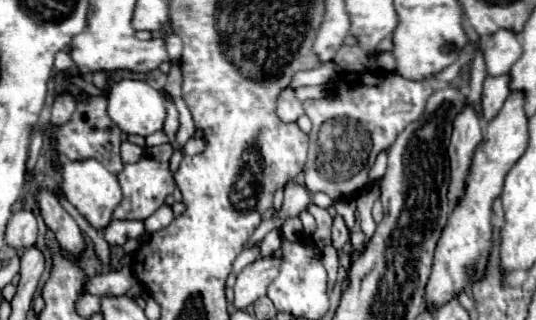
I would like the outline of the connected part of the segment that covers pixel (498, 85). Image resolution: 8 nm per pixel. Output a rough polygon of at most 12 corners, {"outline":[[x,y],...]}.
{"outline":[[510,75],[484,79],[482,111],[486,123],[510,93]]}

